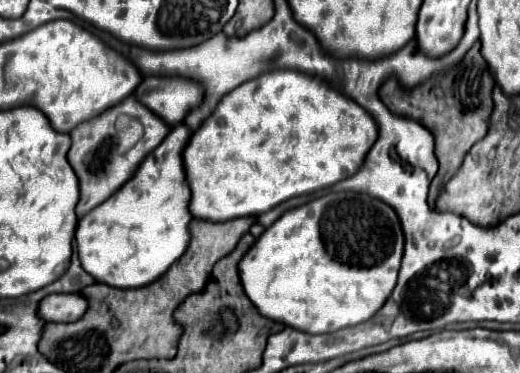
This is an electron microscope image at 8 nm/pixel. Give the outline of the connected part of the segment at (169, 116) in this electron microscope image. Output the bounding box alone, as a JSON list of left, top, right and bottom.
[134,76,202,126]

